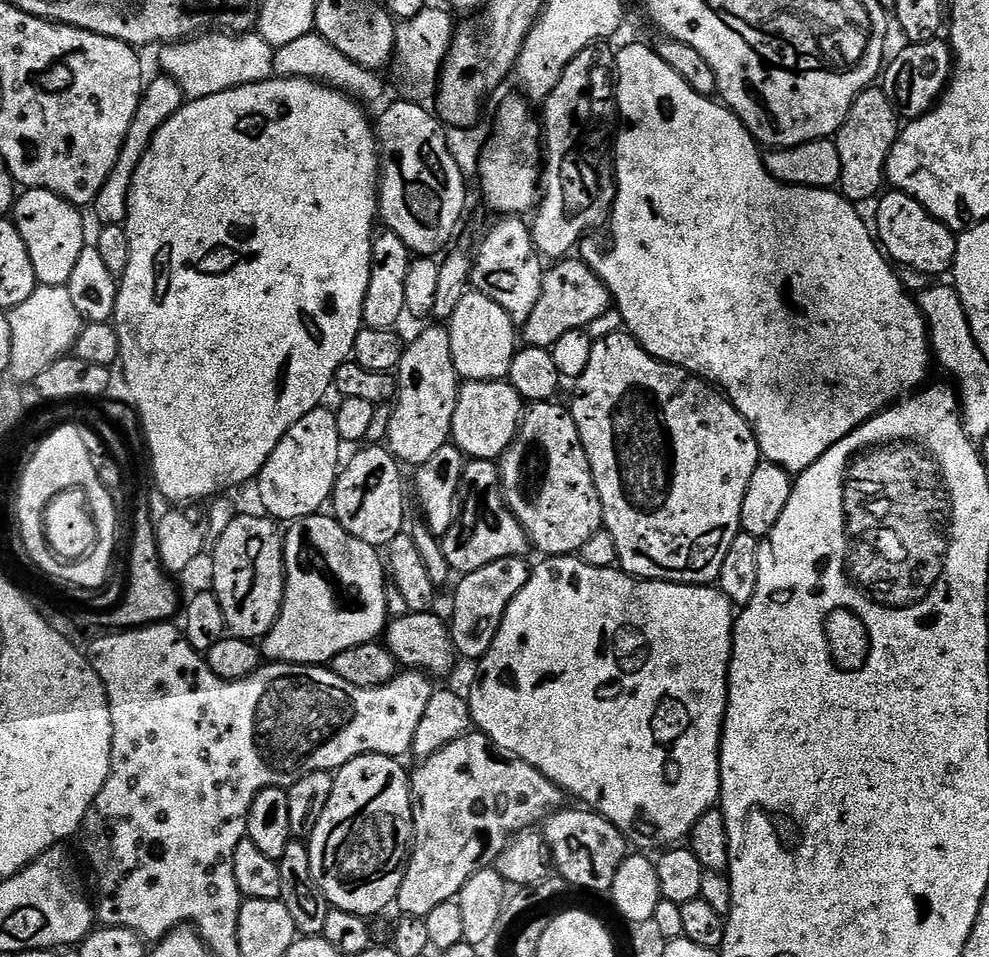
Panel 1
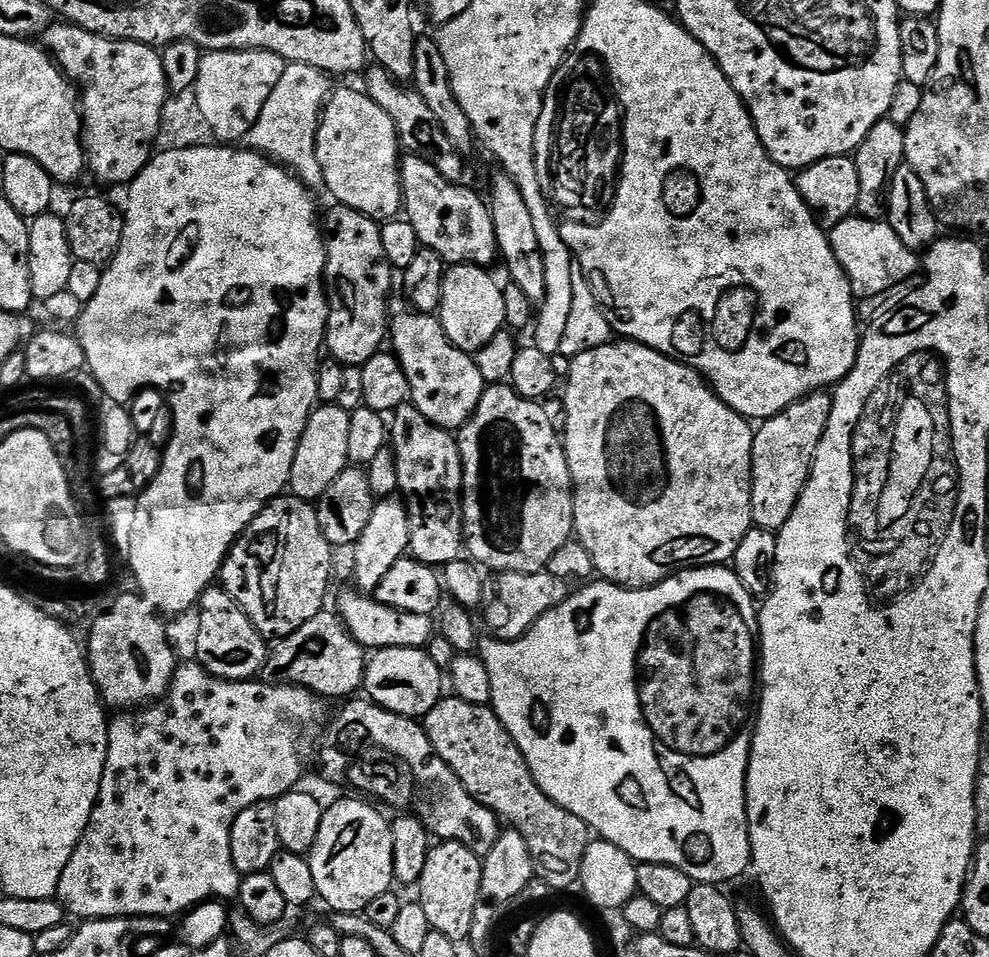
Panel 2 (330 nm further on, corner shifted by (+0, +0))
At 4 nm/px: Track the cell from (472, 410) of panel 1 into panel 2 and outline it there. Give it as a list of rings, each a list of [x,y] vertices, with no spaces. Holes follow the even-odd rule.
[[[405,310],[391,317],[390,348],[410,382],[411,403],[440,428],[459,430],[474,414],[486,387],[475,359],[446,338],[435,315]]]

